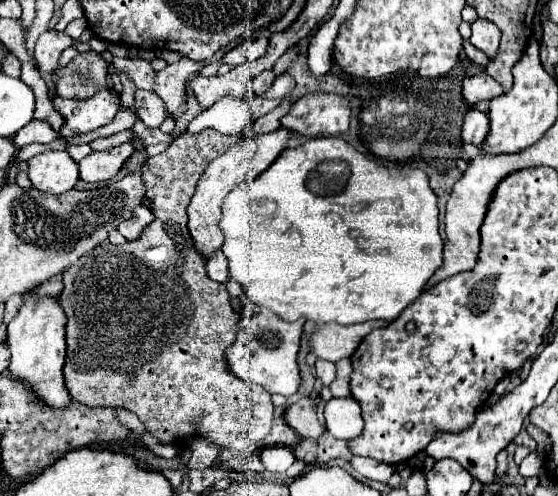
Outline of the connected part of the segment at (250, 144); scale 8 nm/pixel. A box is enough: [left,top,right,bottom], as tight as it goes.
[188,126,296,258]

